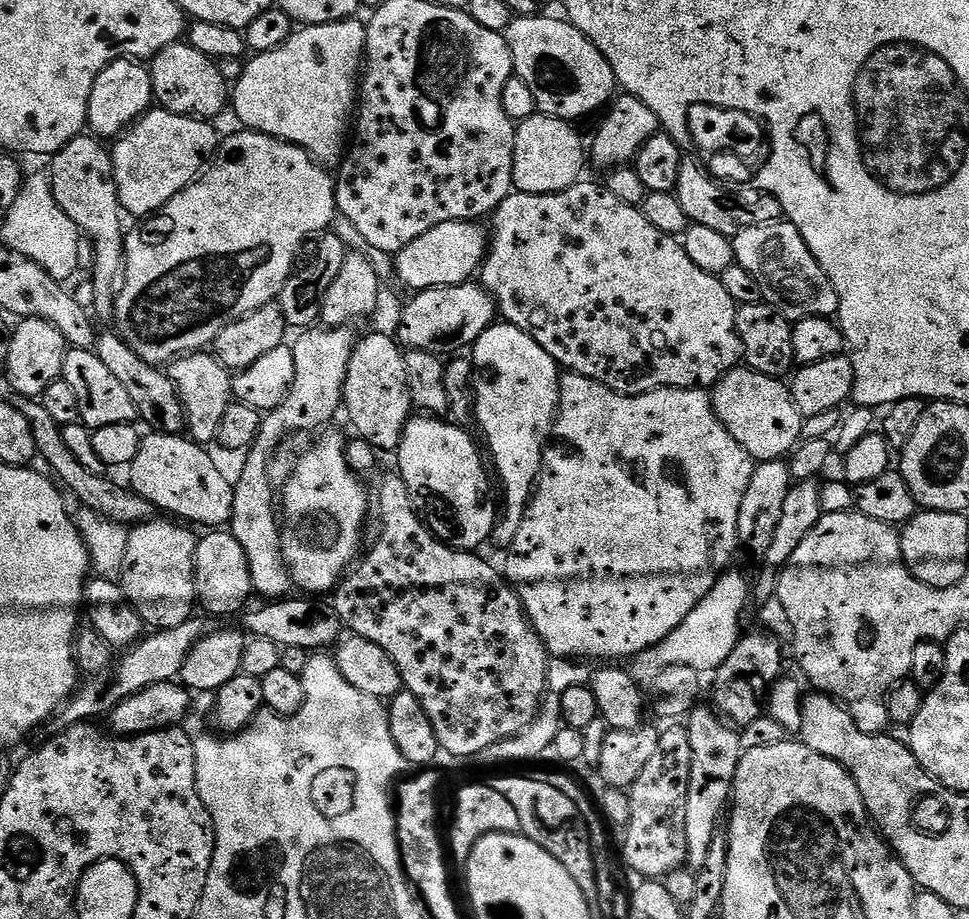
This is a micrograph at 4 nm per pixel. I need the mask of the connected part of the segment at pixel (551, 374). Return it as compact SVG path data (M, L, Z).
M507 322L491 324L471 345L470 359L476 381L478 432L488 443L487 455L495 479L498 484L500 479L504 487L504 504L502 500L502 511L497 515L491 543L497 544L500 550L506 550L514 542L518 526L522 526L536 477L540 474L544 450L550 442L556 412L560 408L562 369L530 334Z

